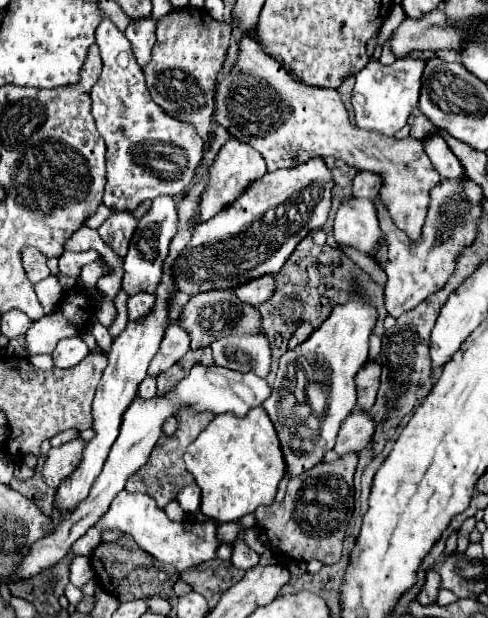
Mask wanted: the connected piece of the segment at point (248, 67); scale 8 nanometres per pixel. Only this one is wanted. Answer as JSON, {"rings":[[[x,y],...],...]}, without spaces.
{"rings":[[[250,38],[240,42],[238,62],[230,76],[218,86],[216,120],[226,126],[234,138],[256,148],[264,156],[268,172],[294,168],[318,156],[334,156],[342,158],[358,172],[368,170],[378,174],[382,180],[378,196],[382,206],[388,208],[392,222],[410,240],[420,240],[430,202],[428,192],[440,182],[440,174],[426,156],[422,142],[412,136],[396,140],[356,128],[348,122],[348,112],[336,90],[308,86],[294,80]]]}

